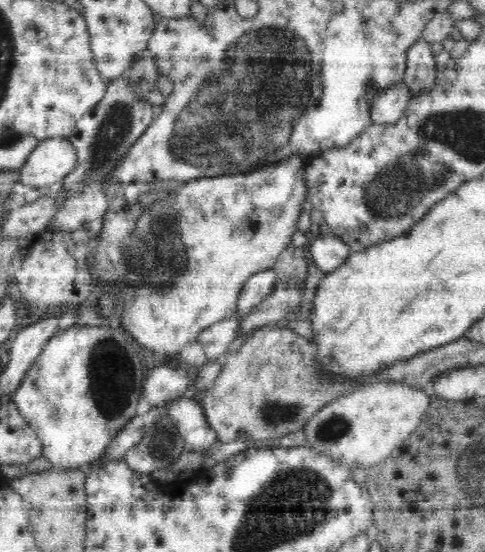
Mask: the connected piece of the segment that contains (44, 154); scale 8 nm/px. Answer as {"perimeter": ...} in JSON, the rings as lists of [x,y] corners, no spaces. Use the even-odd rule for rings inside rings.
{"perimeter":[[[51,137],[39,142],[20,168],[20,183],[30,188],[55,187],[78,163],[69,138]]]}

